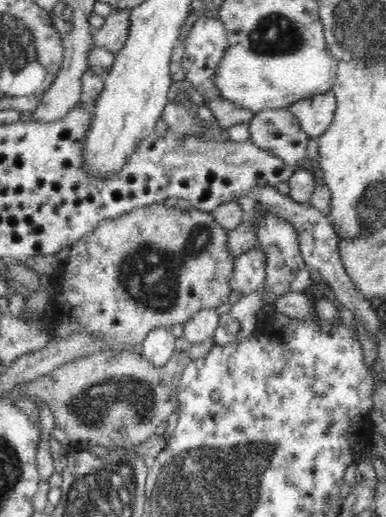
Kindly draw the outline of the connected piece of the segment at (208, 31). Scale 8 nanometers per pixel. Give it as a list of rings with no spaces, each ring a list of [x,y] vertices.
[[[201,16],[192,26],[184,40],[185,50],[181,66],[185,69],[185,79],[190,81],[192,87],[202,95],[205,101],[211,101],[220,96],[220,90],[214,82],[214,73],[218,63],[224,57],[224,51],[228,47],[228,34],[221,19],[209,19]]]

